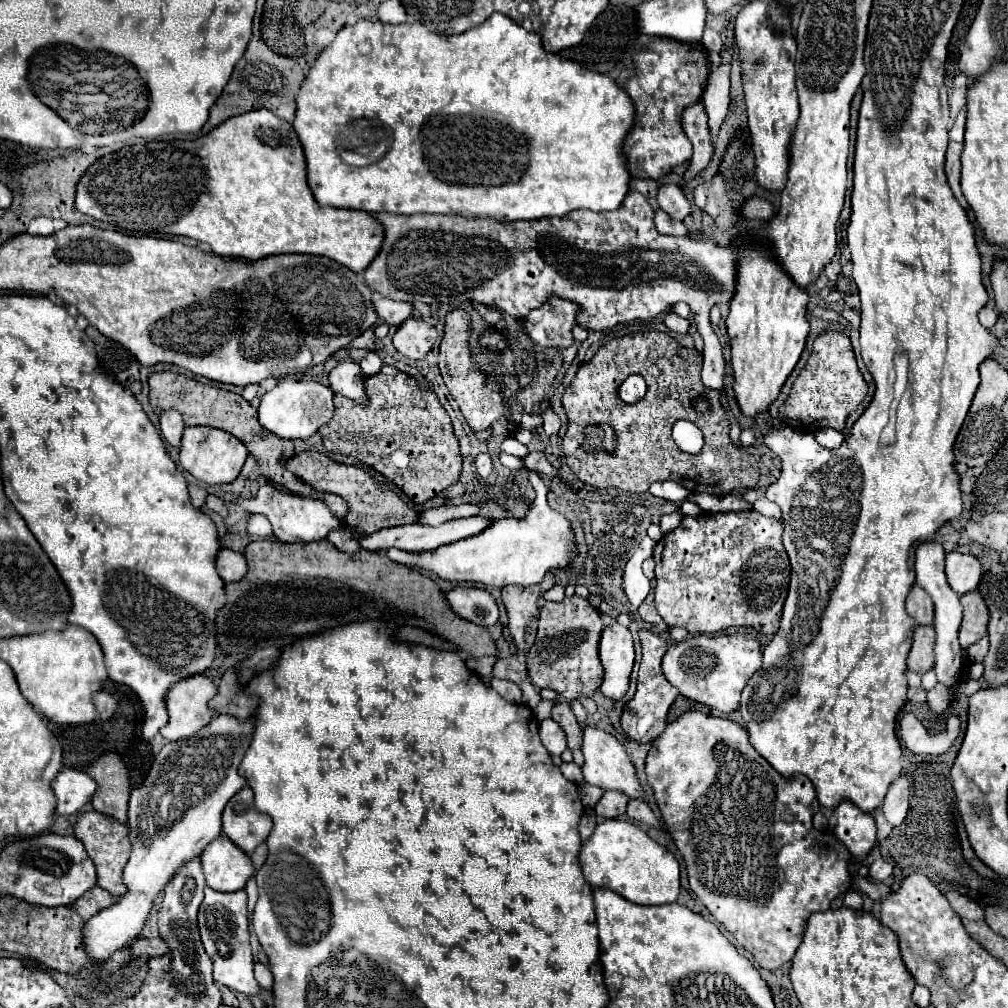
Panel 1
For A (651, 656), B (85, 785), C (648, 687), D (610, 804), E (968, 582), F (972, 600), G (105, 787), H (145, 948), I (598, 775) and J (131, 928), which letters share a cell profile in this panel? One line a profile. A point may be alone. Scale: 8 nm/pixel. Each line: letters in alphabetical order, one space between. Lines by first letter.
A C
B
D
E
F
G
H
I
J

